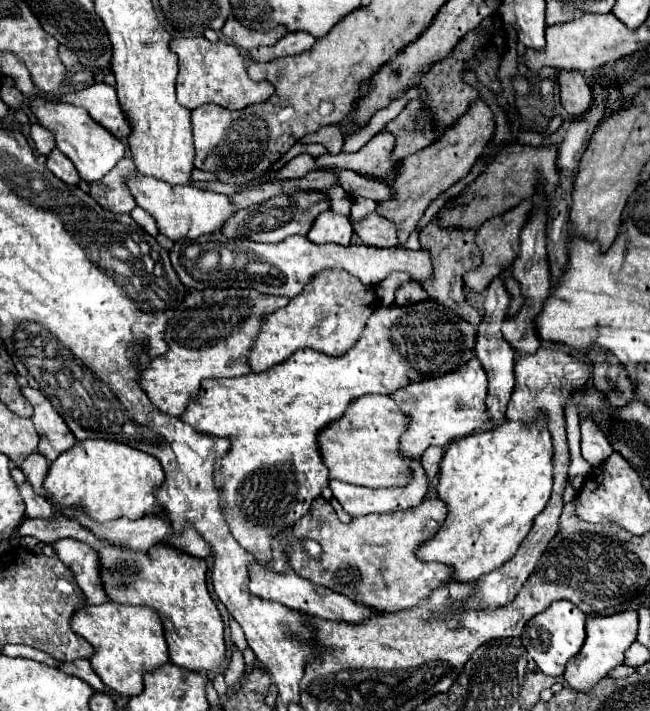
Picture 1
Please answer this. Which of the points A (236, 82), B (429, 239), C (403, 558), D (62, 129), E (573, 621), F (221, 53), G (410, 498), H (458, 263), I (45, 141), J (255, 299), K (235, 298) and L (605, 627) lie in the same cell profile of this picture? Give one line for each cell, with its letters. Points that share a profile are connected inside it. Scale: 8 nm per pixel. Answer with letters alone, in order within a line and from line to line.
A F
B H
C
D
E
G
I
J K
L

